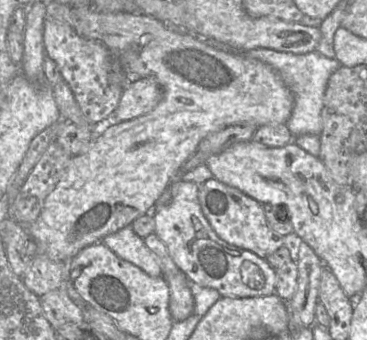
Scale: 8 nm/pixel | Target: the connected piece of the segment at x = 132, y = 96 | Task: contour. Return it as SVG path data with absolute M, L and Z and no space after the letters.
M154 78L137 79L126 85L115 115L120 121L128 121L151 112L162 96L161 88Z

